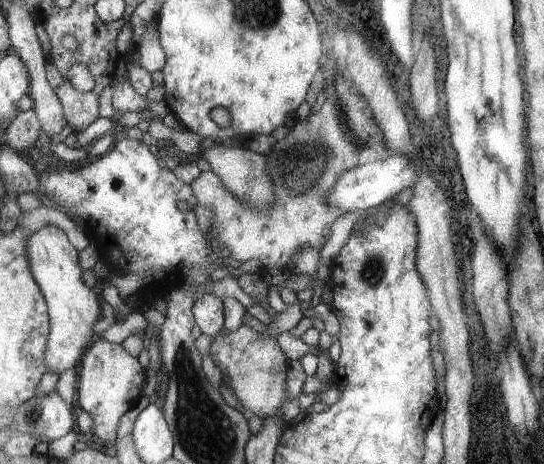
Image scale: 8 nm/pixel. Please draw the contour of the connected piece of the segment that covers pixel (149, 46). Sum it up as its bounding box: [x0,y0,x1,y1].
[140,18,166,74]

